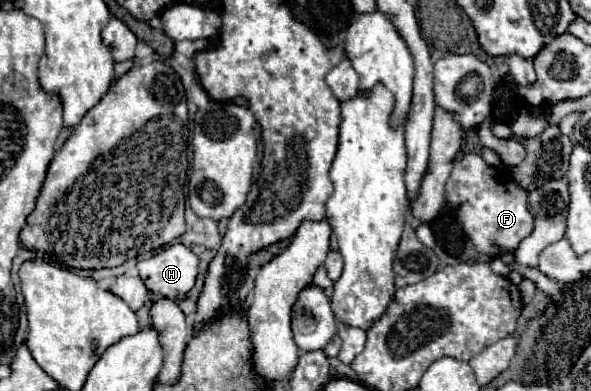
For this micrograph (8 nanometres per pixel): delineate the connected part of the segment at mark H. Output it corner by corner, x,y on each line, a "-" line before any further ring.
174,243
150,259
140,261
138,273
152,293
180,301
194,287
198,257
188,247

